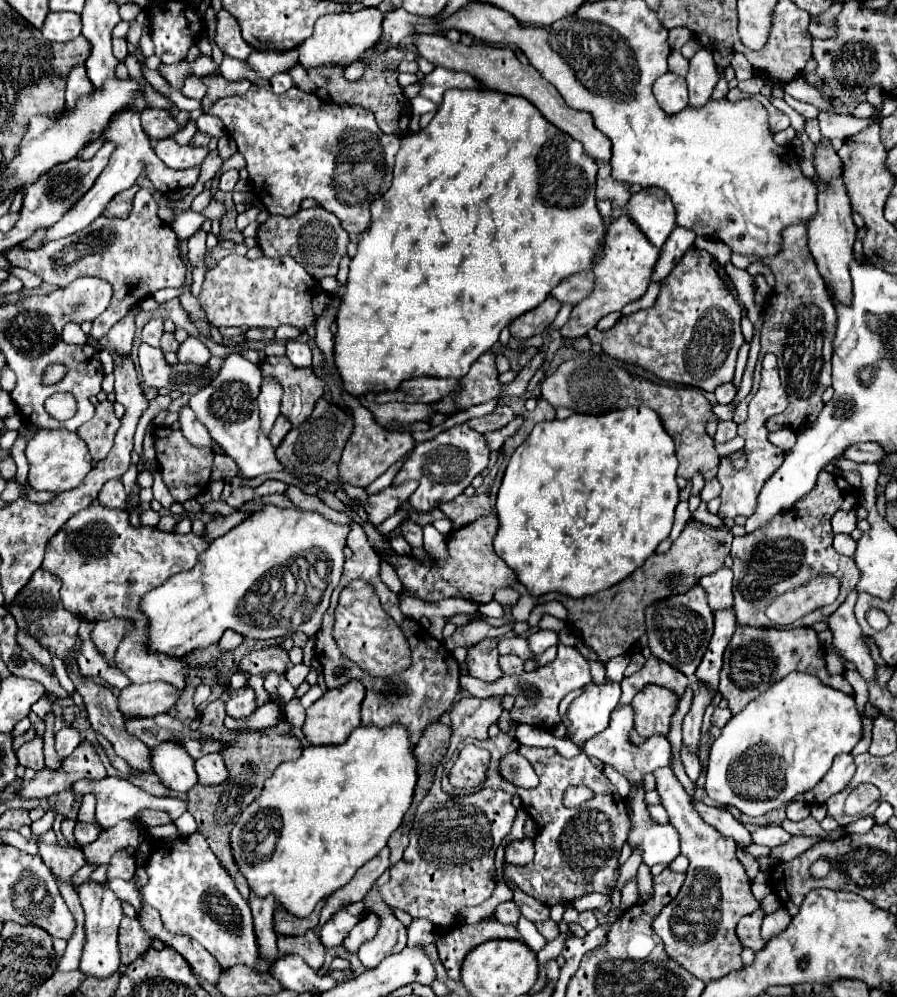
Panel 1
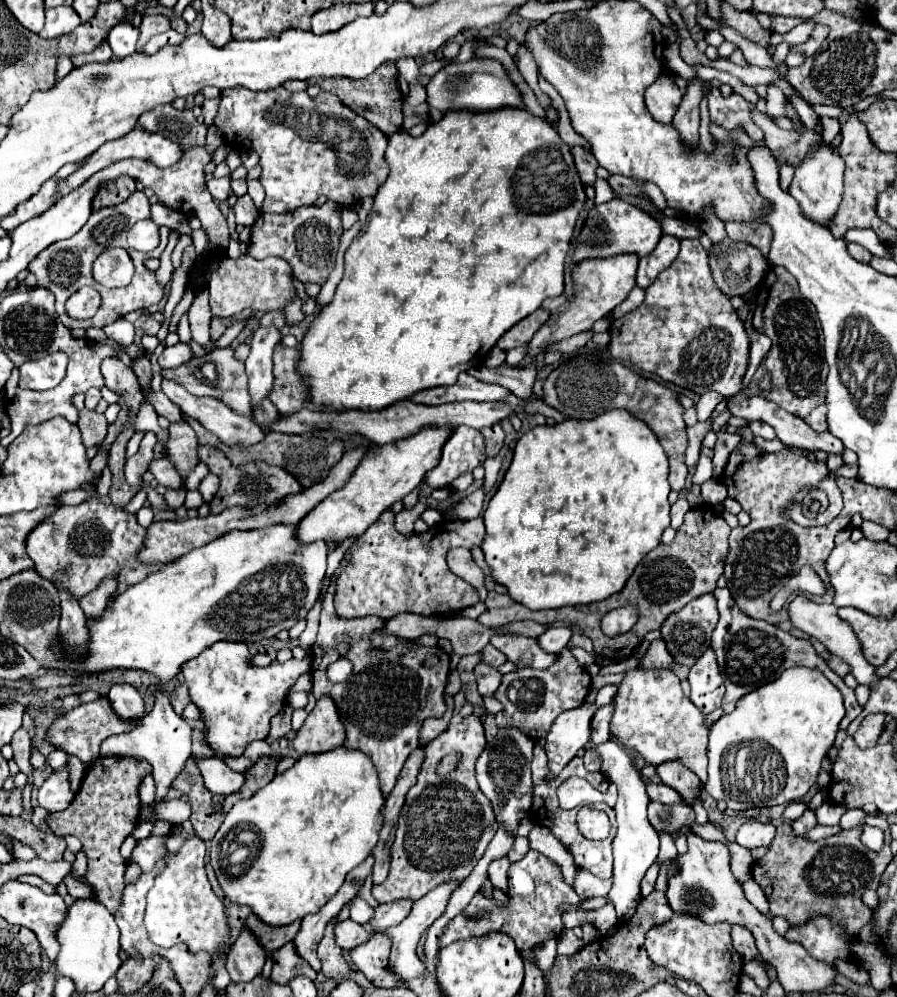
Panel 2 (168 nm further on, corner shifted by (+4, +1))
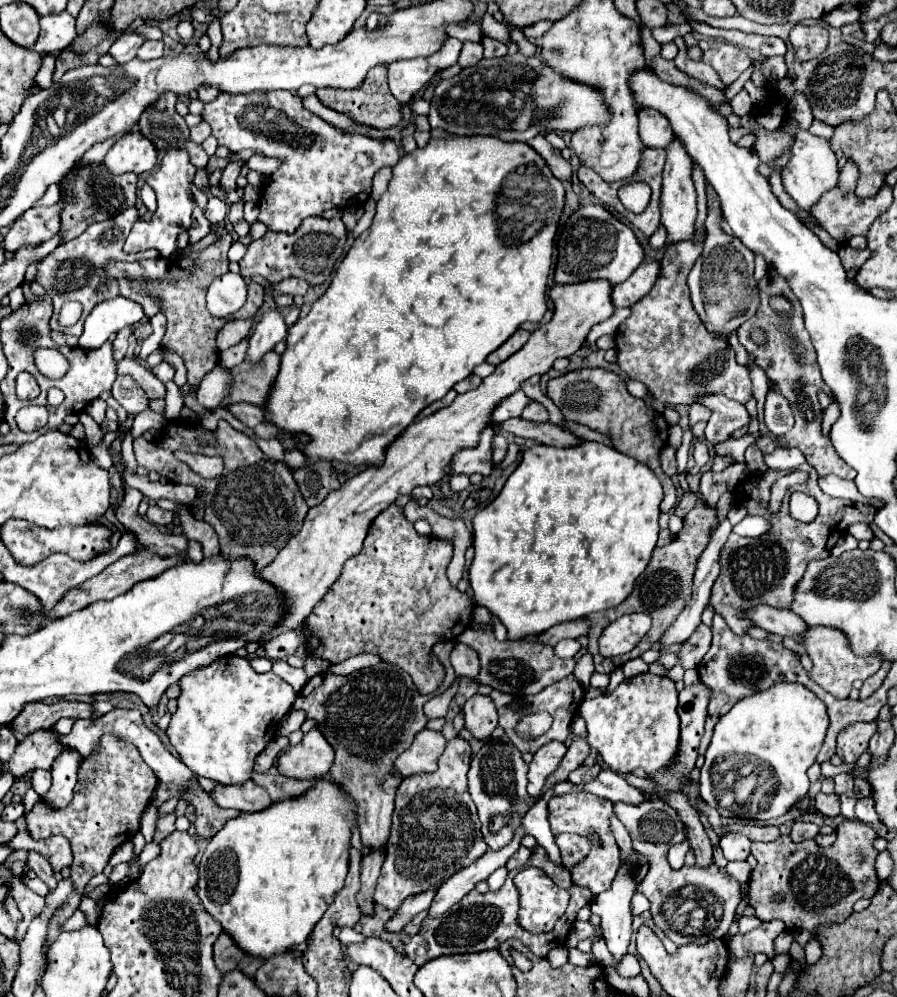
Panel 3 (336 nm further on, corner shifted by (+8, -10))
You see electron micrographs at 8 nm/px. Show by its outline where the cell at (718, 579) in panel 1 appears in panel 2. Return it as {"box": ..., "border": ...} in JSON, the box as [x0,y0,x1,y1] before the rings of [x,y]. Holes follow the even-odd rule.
{"box":[710,587,864,731],"border":[[[726,587],[724,589],[716,589],[714,597],[718,601],[720,621],[718,621],[716,629],[714,629],[710,647],[716,653],[716,659],[718,659],[718,665],[720,665],[720,673],[724,677],[724,681],[726,681],[726,695],[722,699],[724,713],[732,713],[736,701],[740,697],[744,697],[746,693],[750,693],[750,691],[754,691],[754,689],[758,689],[758,687],[762,687],[762,685],[766,685],[770,681],[776,681],[782,671],[786,671],[788,667],[796,667],[796,665],[818,669],[832,685],[836,685],[842,691],[846,715],[844,715],[844,721],[840,721],[840,731],[846,729],[862,713],[864,707],[858,705],[858,701],[854,697],[854,691],[850,687],[846,687],[846,683],[826,665],[826,661],[814,651],[814,647],[812,647],[812,643],[808,639],[792,637],[790,633],[778,629],[772,623],[756,621],[756,619],[740,613],[738,605],[732,601],[732,595],[728,593]]]}

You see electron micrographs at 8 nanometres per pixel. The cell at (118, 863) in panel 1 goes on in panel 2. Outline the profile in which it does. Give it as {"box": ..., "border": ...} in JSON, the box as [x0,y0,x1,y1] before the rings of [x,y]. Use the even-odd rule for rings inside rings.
{"box":[46,757,152,913],"border":[[[98,757],[92,761],[92,765],[86,765],[86,769],[88,771],[84,781],[70,807],[58,813],[50,813],[46,817],[46,825],[56,835],[74,835],[82,841],[82,849],[88,857],[86,881],[94,883],[94,889],[100,895],[100,903],[104,903],[114,913],[125,888],[126,861],[120,855],[120,847],[138,823],[138,785],[152,771],[152,767],[136,757]]]}

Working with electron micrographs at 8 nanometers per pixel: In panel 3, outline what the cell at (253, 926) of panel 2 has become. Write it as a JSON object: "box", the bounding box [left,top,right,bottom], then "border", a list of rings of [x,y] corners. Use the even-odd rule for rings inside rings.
{"box":[214,932,264,976],"border":[[[222,932],[214,944],[214,962],[222,974],[242,968],[248,976],[254,976],[254,972],[264,964],[264,958],[256,958],[242,948],[236,948],[232,936],[228,932]]]}

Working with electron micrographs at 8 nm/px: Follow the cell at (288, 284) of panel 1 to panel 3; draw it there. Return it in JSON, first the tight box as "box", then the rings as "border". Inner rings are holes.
{"box":[208,272,248,318],"border":[[[226,272],[224,276],[216,278],[212,286],[208,288],[208,312],[214,318],[226,318],[240,310],[246,302],[248,296],[248,286],[240,274]]]}

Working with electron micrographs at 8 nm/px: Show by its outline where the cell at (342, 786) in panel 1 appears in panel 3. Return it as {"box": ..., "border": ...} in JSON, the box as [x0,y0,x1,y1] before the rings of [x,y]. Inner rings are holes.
{"box":[198,778,358,958],"border":[[[330,778],[314,780],[314,786],[306,792],[272,802],[264,812],[242,812],[238,818],[228,820],[208,842],[198,864],[198,896],[206,912],[252,956],[268,958],[272,954],[284,954],[290,946],[306,942],[332,898],[344,886],[354,826],[358,826],[356,802]]]}

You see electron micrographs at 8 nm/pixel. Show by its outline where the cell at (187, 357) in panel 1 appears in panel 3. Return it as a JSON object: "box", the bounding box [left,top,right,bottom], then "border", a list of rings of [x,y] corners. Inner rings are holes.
{"box":[152,362,176,382],"border":[[[160,362],[152,372],[154,372],[154,376],[156,376],[158,380],[162,380],[162,382],[174,380],[174,374],[176,374],[176,370],[174,370],[168,362]]]}

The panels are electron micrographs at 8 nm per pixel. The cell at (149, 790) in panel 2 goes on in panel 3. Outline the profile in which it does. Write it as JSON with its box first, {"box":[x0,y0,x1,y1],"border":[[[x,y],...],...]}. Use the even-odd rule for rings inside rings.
{"box":[140,804,158,842],"border":[[[148,804],[148,808],[142,812],[142,822],[140,822],[140,832],[144,834],[146,842],[152,842],[152,834],[156,828],[156,818],[158,818],[158,808]]]}

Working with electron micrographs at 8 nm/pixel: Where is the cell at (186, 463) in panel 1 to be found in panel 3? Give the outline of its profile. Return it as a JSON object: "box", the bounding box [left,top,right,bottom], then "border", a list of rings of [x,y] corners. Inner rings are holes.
{"box":[146,508,174,526],"border":[[[148,508],[146,516],[152,524],[160,524],[160,526],[168,526],[174,522],[174,512],[162,510],[162,508]]]}

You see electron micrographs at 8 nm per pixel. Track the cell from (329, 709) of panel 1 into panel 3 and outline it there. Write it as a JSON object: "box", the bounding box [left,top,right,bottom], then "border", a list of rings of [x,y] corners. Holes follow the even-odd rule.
{"box":[278,728,334,780],"border":[[[312,728],[304,734],[302,742],[288,746],[278,758],[278,770],[290,778],[314,780],[324,778],[334,762],[332,746],[320,734],[318,728]]]}

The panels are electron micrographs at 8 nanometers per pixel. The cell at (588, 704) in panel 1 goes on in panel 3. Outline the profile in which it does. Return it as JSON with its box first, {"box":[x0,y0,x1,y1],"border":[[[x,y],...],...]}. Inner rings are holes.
{"box":[528,740,568,798],"border":[[[560,740],[546,742],[532,758],[528,772],[528,796],[540,798],[546,780],[558,770],[568,746]]]}

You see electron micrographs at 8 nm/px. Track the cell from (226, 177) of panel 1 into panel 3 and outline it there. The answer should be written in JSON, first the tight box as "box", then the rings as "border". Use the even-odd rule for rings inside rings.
{"box":[204,196,228,224],"border":[[[212,196],[212,198],[208,200],[208,208],[204,210],[204,216],[206,216],[212,224],[218,224],[218,222],[224,222],[226,214],[228,214],[228,204],[226,204],[224,200]]]}

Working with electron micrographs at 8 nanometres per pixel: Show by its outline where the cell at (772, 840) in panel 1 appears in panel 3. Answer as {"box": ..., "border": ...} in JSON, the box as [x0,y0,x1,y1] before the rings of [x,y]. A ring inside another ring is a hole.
{"box":[720,834,750,860],"border":[[[726,834],[720,838],[720,848],[726,860],[746,860],[750,856],[750,840],[742,834]]]}

